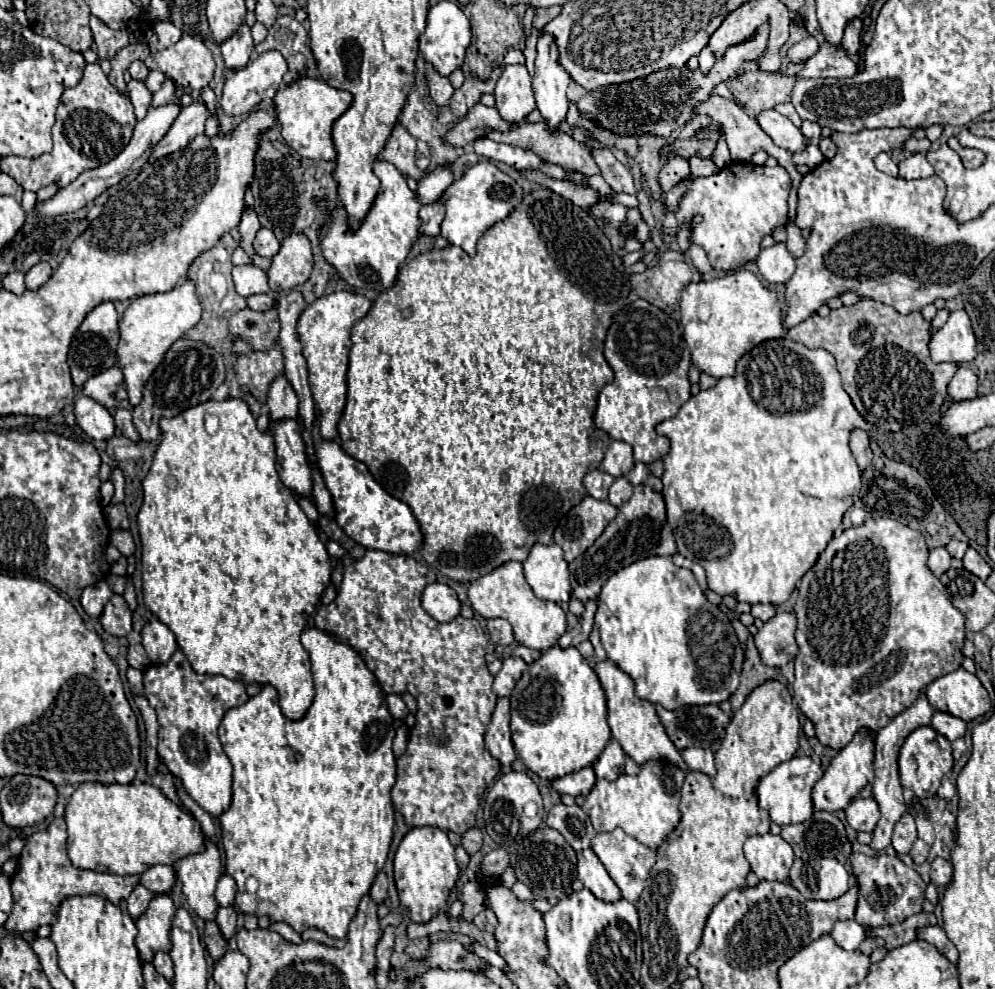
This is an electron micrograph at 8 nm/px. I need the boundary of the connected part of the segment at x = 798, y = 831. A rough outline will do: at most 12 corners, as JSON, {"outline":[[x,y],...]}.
{"outline":[[814,812],[780,834],[802,860],[834,858],[844,824]]}

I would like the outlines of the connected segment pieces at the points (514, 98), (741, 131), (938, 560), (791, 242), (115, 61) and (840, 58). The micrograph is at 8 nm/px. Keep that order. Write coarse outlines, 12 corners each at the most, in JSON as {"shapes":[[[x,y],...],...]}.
{"shapes":[[[524,64],[504,66],[496,110],[520,122],[536,108]],[[720,96],[694,112],[722,126],[732,160],[748,162],[766,150],[792,176],[790,214],[802,176],[792,152],[778,148],[736,102]],[[946,548],[930,550],[928,568],[940,578],[950,568]],[[786,224],[788,250],[794,258],[806,252],[800,228]],[[128,44],[112,58],[110,82],[126,94],[124,72],[144,58],[146,44]],[[824,42],[796,78],[846,78],[856,74],[854,62]]]}

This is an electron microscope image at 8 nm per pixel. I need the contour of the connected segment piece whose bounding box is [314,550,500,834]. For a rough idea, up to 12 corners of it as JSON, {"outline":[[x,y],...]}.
{"outline":[[346,554],[314,624],[418,704],[392,802],[464,834],[500,762],[476,618],[412,556]]}

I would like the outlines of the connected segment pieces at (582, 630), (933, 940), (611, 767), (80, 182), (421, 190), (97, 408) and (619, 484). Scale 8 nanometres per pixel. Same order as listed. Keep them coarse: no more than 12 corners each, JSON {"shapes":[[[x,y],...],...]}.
{"shapes":[[[596,600],[586,604],[582,620],[566,632],[557,642],[561,648],[578,646],[588,638]],[[940,926],[918,930],[918,938],[936,946],[952,964],[956,946]],[[612,738],[594,762],[598,778],[624,774],[624,750]],[[150,106],[130,144],[100,168],[82,172],[40,216],[76,212],[146,164],[182,106]],[[452,164],[436,166],[418,180],[416,190],[422,204],[436,196],[454,180]],[[88,396],[74,404],[78,428],[90,440],[114,434],[110,412]],[[616,478],[608,496],[618,508],[632,496],[634,486],[626,478]]]}

